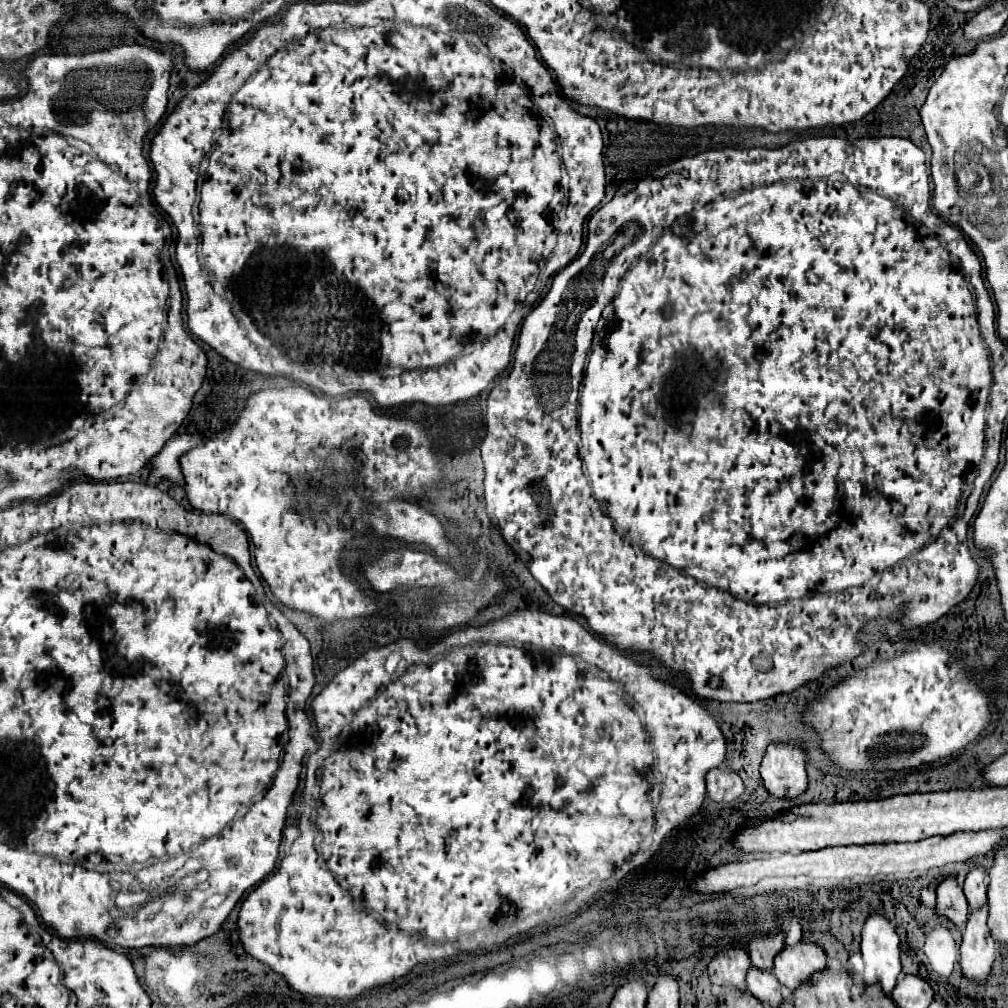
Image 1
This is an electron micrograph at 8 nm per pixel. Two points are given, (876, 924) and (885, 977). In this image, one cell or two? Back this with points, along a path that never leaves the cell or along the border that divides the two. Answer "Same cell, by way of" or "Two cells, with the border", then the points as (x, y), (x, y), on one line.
Same cell, by way of (869, 951)

